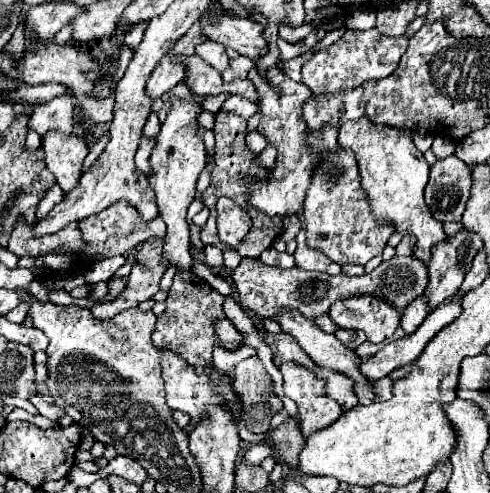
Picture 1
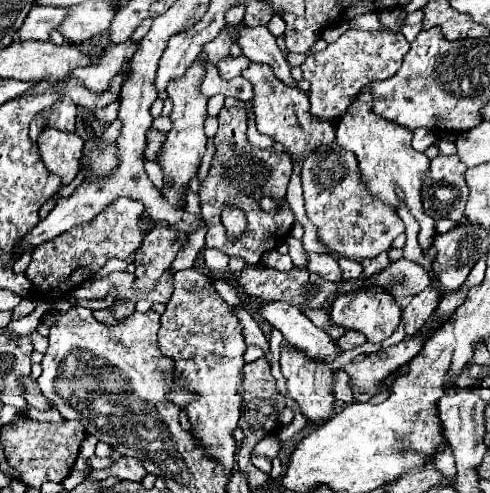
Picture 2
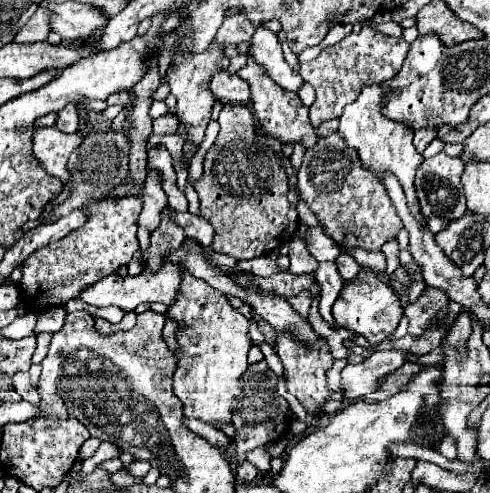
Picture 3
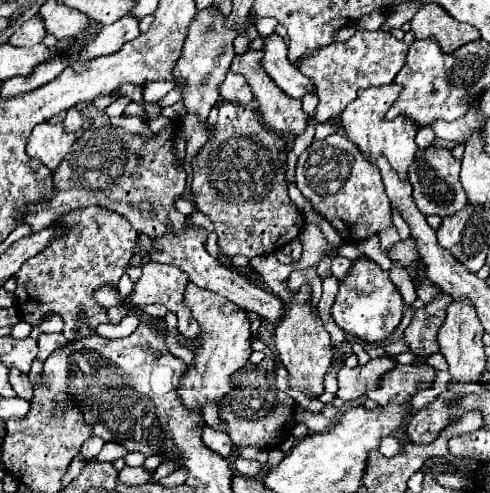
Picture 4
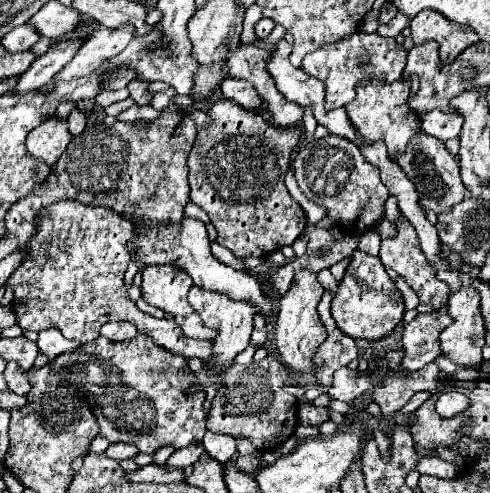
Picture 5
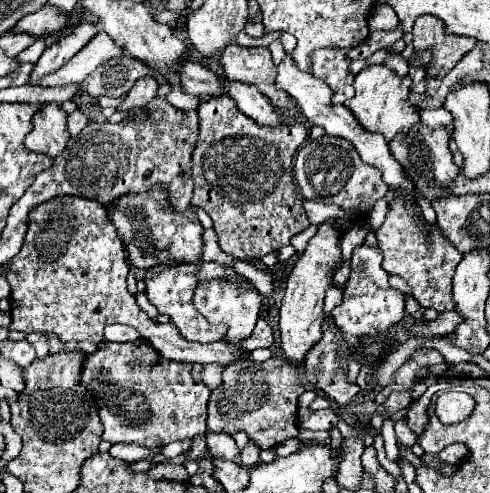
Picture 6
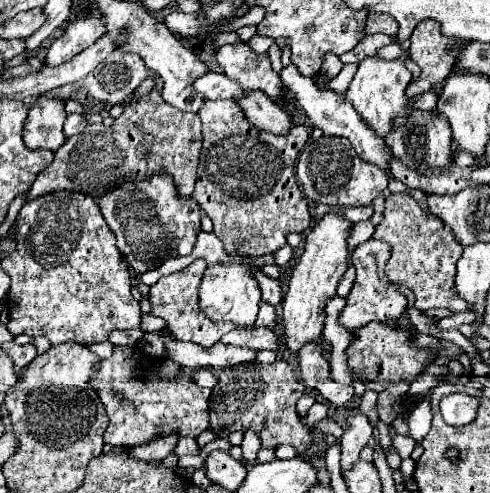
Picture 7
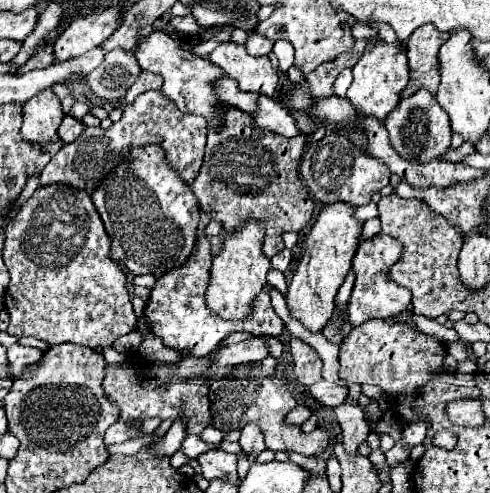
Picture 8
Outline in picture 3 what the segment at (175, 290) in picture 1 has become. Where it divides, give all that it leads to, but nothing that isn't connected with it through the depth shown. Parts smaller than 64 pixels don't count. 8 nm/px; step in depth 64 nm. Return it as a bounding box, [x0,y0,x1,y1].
[166,272,252,424]

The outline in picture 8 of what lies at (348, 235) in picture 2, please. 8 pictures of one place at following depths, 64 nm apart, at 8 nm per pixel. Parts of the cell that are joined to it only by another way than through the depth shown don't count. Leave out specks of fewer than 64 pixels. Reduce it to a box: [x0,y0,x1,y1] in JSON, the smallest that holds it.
[300,134,390,206]

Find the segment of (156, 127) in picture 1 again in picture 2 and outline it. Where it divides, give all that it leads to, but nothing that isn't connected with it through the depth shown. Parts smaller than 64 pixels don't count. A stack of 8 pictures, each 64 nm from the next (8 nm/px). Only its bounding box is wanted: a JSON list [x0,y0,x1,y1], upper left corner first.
[146,127,165,162]

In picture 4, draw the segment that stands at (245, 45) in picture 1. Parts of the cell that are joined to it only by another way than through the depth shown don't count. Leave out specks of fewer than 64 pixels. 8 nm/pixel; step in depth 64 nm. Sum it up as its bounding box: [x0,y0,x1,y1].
[262,34,316,100]

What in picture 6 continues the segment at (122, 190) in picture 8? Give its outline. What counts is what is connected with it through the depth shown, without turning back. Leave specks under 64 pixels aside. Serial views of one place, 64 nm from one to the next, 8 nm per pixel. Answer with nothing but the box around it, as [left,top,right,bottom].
[108,184,244,282]

